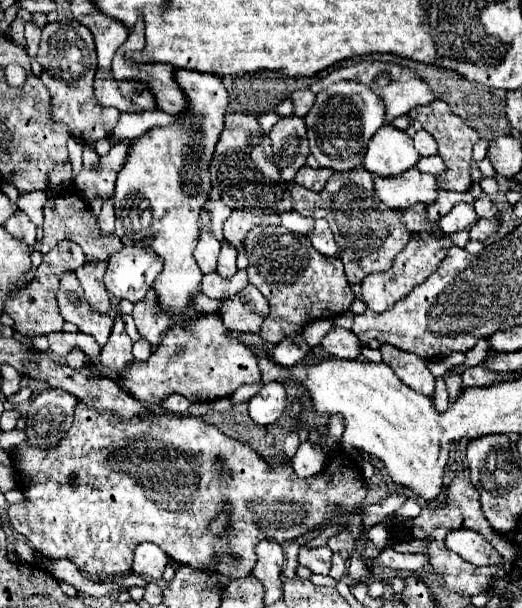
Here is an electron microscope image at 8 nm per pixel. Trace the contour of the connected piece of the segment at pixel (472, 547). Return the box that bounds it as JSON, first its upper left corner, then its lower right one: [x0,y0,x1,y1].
[445,530,503,566]

